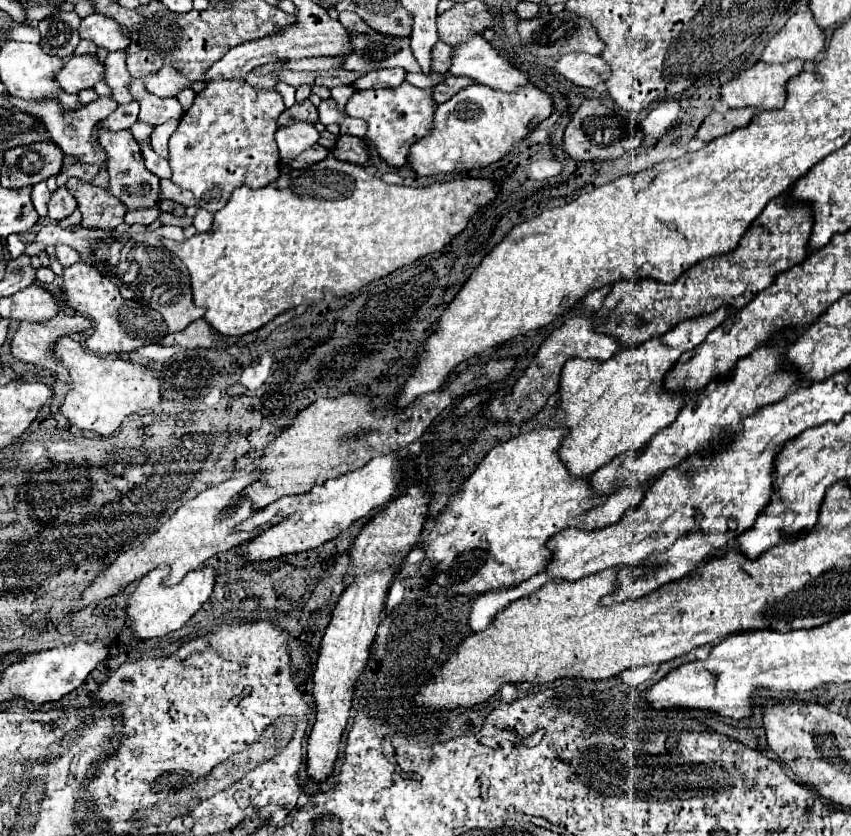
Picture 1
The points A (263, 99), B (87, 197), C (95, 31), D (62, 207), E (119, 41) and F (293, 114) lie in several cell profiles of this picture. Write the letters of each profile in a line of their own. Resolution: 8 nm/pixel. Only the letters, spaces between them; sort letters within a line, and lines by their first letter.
A
B
C E
D
F

